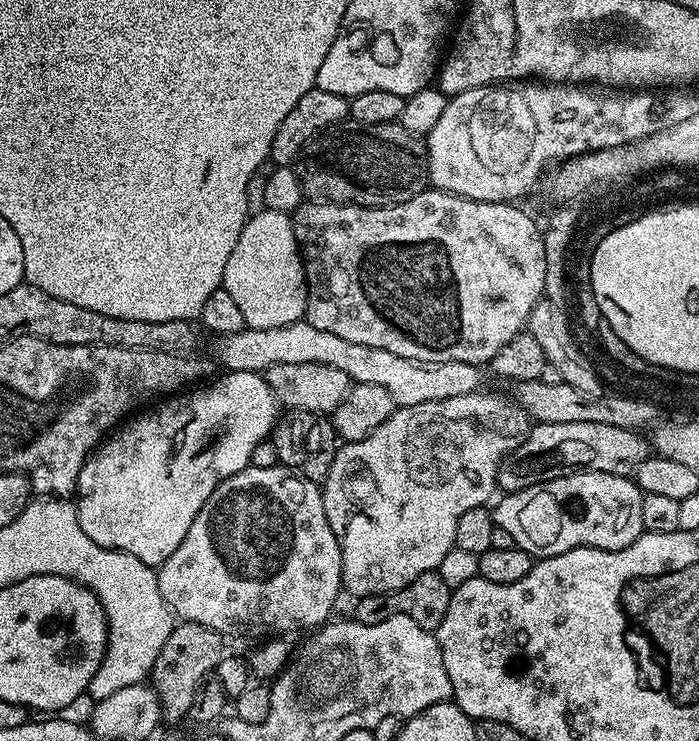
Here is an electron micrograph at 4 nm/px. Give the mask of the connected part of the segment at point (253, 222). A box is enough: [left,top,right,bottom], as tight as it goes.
[222,207,308,330]

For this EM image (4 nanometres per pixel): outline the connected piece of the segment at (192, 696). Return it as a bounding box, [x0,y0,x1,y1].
[150,620,226,721]

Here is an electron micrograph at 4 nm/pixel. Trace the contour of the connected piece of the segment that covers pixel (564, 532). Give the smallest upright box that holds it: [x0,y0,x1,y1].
[494,472,644,558]

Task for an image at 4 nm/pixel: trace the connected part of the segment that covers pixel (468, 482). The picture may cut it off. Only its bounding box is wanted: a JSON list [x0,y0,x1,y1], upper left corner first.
[322,390,530,598]

